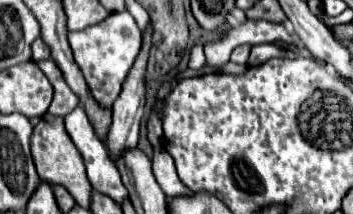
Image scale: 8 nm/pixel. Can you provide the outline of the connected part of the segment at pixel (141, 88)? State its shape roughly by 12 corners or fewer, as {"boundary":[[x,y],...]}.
{"boundary":[[153,26],[113,104],[111,156],[137,146]]}

